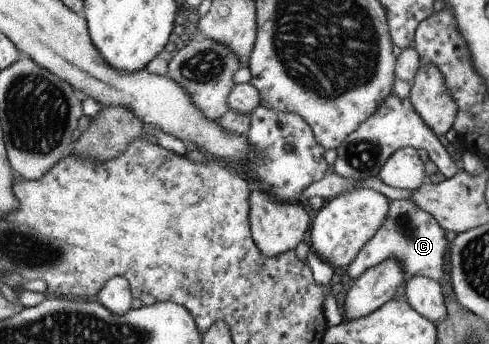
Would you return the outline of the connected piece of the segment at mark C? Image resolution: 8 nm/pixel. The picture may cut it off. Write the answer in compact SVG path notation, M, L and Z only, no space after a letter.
M411 199L390 200L387 220L376 235L358 252L357 258L350 262L345 277L346 284L357 280L365 269L371 268L387 259L399 259L404 264L406 277L395 297L403 296L404 286L412 276L428 276L430 279L443 280L443 262L447 254L445 230L432 214L422 209Z

